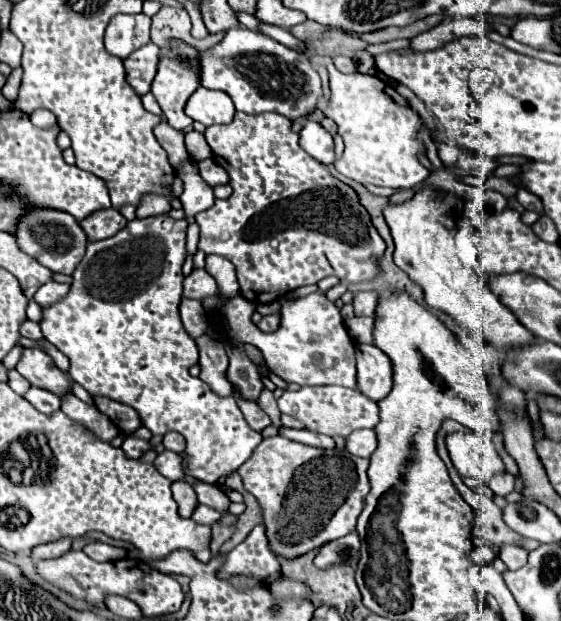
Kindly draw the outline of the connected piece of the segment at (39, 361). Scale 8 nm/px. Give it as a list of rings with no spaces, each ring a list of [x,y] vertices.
[[[24,348],[16,370],[32,384],[44,390],[50,390],[54,394],[66,394],[72,392],[70,390],[70,376],[66,372],[62,372],[60,368],[56,368],[56,364],[52,362],[52,358],[40,350],[40,348]]]

